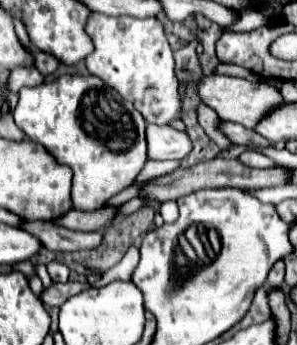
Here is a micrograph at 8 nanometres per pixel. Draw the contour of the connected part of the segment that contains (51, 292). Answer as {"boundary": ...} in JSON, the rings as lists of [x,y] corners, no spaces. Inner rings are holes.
{"boundary":[[[66,282],[66,284],[52,284],[48,288],[44,288],[44,292],[40,294],[40,300],[48,306],[62,306],[66,302],[66,298],[78,294],[80,290],[88,288],[88,284],[80,284],[80,282]]]}

